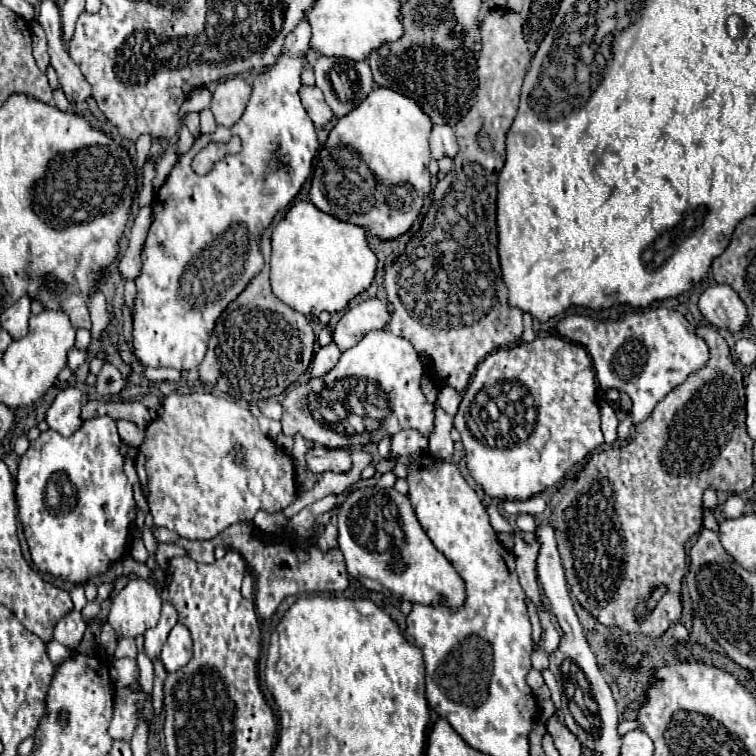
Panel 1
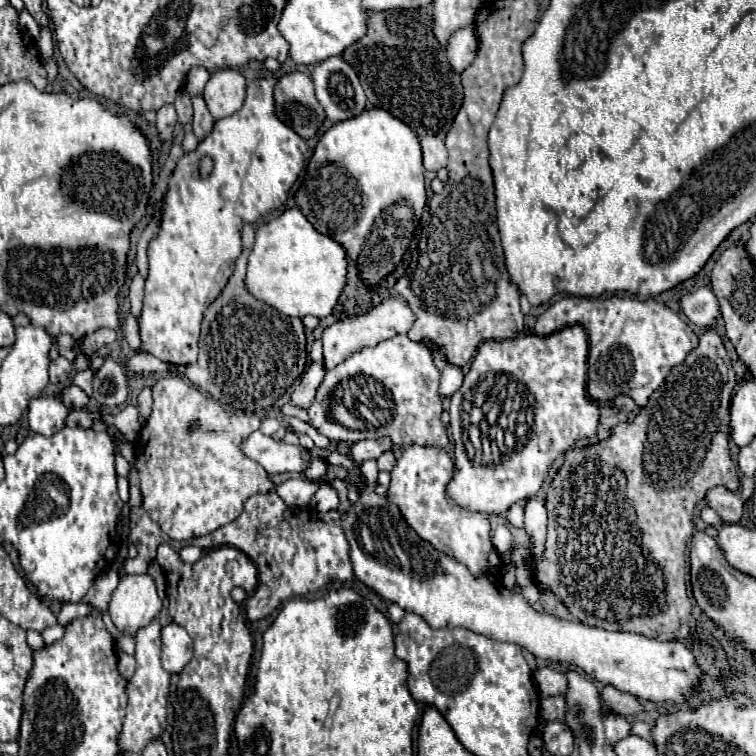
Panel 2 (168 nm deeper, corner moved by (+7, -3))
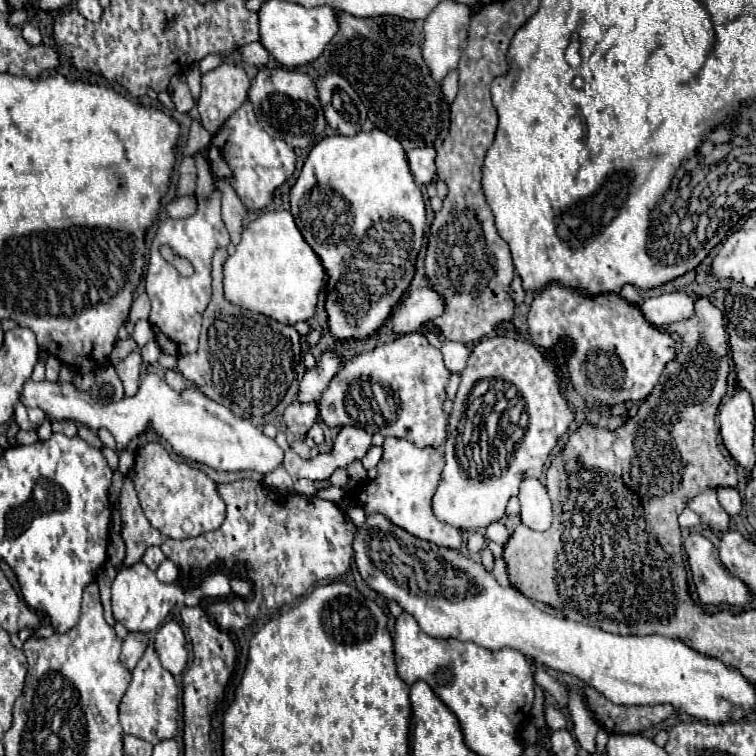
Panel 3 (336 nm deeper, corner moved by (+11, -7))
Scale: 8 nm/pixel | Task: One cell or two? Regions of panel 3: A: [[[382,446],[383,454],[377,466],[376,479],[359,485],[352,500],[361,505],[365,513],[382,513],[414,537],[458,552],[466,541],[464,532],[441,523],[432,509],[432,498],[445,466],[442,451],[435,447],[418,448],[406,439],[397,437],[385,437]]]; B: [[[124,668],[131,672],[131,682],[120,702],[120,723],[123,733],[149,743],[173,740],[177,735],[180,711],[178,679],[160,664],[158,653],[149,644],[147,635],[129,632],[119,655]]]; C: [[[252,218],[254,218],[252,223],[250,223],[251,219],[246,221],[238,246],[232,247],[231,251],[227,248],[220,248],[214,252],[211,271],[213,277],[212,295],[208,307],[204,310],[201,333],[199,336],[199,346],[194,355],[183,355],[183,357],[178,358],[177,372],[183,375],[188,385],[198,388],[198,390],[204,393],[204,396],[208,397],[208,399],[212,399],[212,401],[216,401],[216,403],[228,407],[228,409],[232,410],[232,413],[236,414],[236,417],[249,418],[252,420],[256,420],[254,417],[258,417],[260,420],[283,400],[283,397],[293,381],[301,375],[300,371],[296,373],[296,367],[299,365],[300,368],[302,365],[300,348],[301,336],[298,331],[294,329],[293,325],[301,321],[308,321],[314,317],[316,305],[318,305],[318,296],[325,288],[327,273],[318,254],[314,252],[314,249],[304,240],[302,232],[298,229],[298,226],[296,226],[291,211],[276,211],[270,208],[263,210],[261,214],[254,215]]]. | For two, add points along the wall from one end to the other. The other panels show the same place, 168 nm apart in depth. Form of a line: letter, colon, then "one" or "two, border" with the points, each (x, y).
A: one
B: two, border (149, 644), (144, 649), (131, 672)
C: two, border (230, 251), (223, 263), (223, 294), (240, 307), (292, 325)

